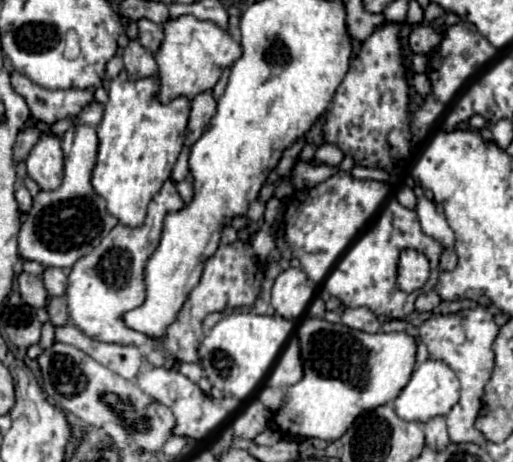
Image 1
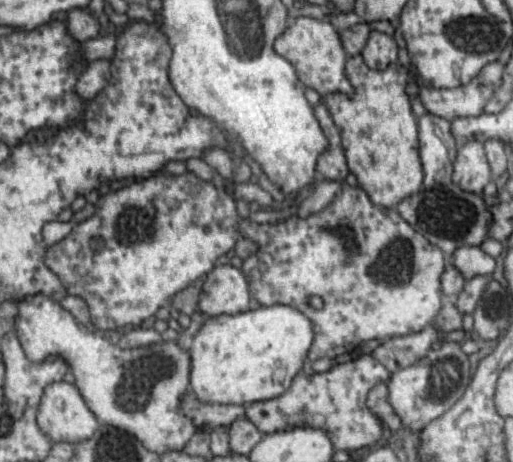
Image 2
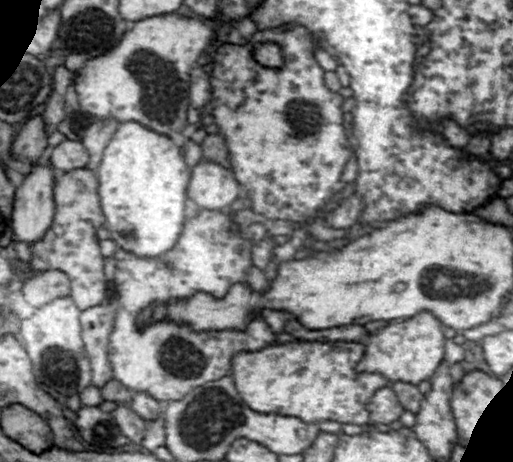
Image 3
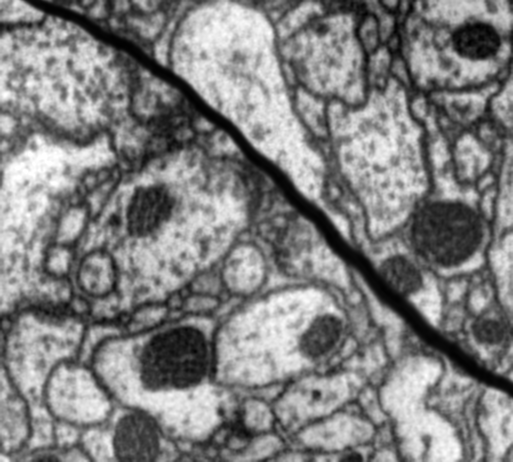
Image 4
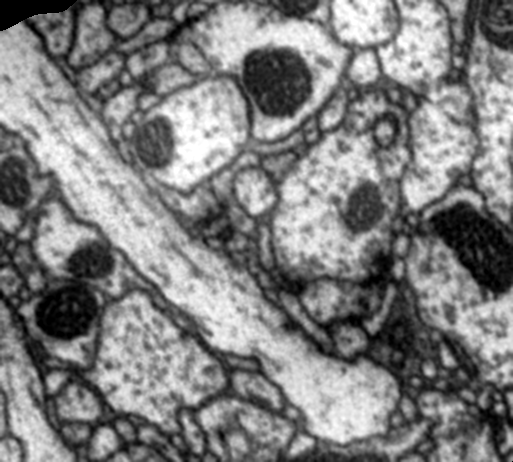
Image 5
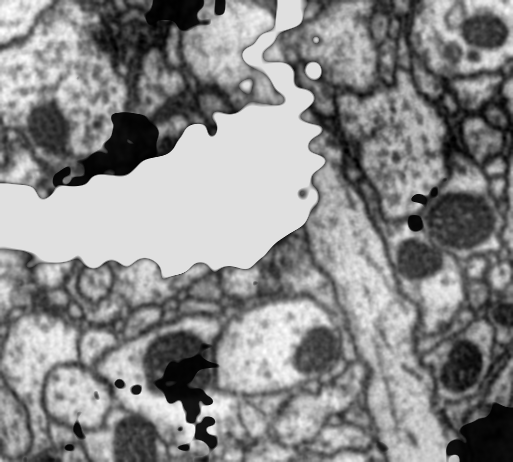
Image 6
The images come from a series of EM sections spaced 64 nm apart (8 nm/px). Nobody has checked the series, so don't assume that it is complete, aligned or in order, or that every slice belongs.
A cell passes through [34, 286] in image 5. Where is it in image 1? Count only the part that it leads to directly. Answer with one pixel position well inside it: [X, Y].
[54, 281]

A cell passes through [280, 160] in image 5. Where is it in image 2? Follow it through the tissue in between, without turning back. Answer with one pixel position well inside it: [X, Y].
[187, 302]

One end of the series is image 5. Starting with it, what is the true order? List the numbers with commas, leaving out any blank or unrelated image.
5, 6, 4, 1, 3, 2

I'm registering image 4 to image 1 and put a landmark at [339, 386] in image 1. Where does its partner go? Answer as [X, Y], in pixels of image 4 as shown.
[166, 389]

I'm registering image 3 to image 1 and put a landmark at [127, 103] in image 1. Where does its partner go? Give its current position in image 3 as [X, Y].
[339, 404]

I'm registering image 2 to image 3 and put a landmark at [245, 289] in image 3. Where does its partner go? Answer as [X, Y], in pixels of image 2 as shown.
[315, 223]

